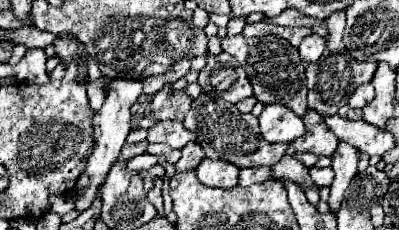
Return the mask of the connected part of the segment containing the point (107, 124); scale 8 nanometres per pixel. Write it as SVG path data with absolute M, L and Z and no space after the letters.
M112 78L112 80L108 80L106 100L104 100L102 108L92 118L92 126L94 126L94 150L92 150L92 154L88 158L88 164L86 164L86 170L84 170L86 178L80 178L78 184L76 184L76 188L78 188L76 194L74 194L76 210L86 210L92 204L92 200L94 200L98 186L106 180L106 174L110 172L112 162L116 160L116 156L118 156L120 148L124 146L126 136L130 132L130 118L132 118L130 108L138 100L140 94L142 94L142 82L128 80L128 78Z

